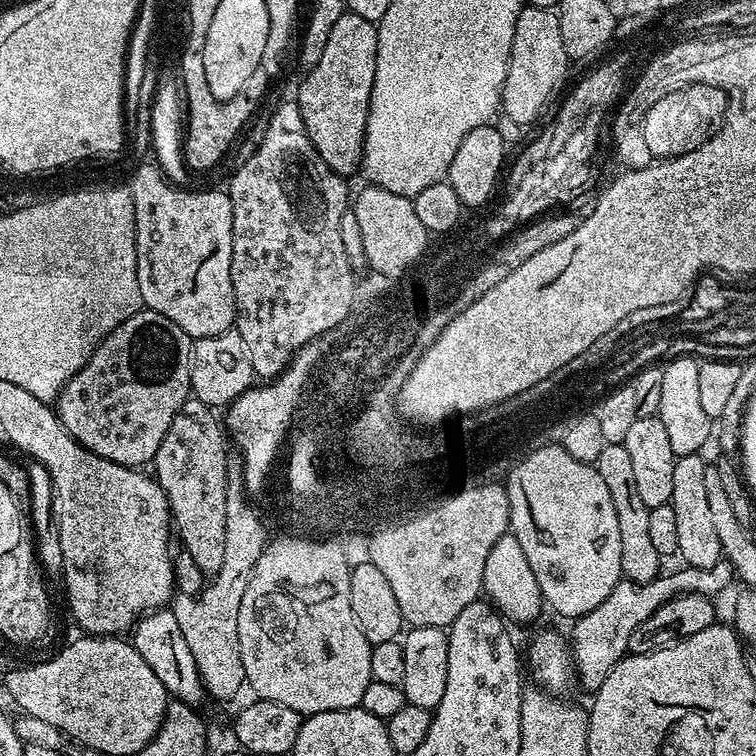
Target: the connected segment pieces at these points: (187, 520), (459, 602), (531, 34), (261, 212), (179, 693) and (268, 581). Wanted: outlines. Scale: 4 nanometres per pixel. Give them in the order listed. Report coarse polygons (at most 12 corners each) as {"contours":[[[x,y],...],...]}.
{"contours":[[[189,398],[154,461],[174,532],[211,578],[226,554],[230,444]],[[481,488],[379,529],[367,559],[405,625],[448,625],[481,599],[509,531]],[[551,8],[514,26],[502,112],[534,123],[570,61]],[[295,99],[232,176],[234,331],[275,378],[352,312]],[[165,606],[141,616],[130,643],[169,697],[206,700],[194,654]],[[269,539],[238,610],[247,687],[360,707],[372,643],[343,543]]]}

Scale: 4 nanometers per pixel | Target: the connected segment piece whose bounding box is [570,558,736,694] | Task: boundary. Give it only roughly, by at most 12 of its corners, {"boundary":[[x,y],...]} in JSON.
{"boundary":[[729,560],[649,583],[622,578],[573,624],[578,684],[594,694],[630,634],[683,593],[715,597]]}

